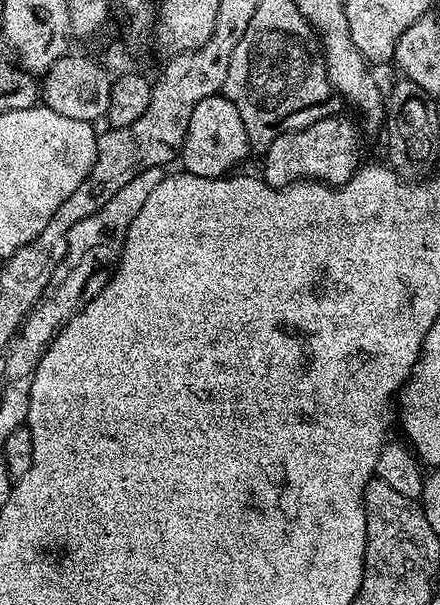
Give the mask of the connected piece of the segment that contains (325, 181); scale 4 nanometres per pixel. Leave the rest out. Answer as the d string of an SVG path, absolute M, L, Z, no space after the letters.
M334 115L319 119L319 123L311 123L311 127L290 129L278 132L277 137L263 151L265 157L265 173L263 179L268 185L293 185L297 181L319 181L322 185L345 185L359 168L357 161L357 137L353 134L353 125L345 117Z

